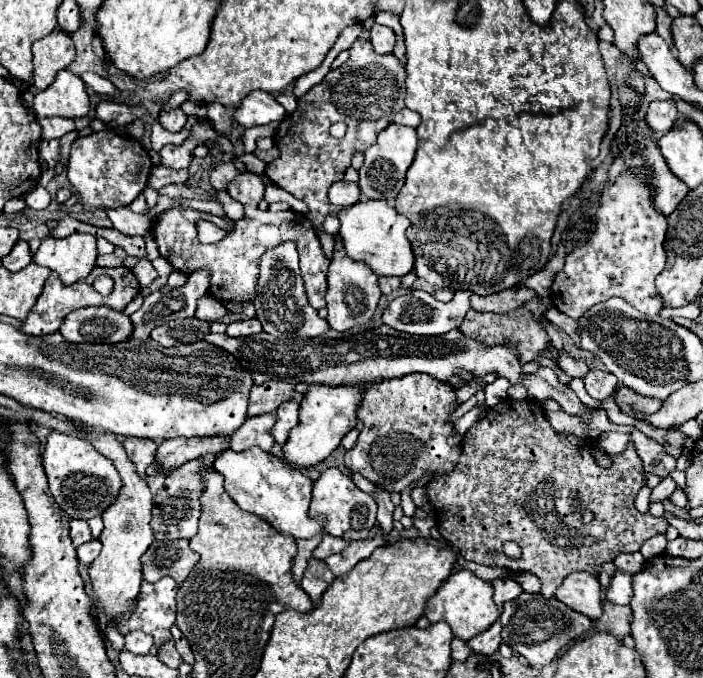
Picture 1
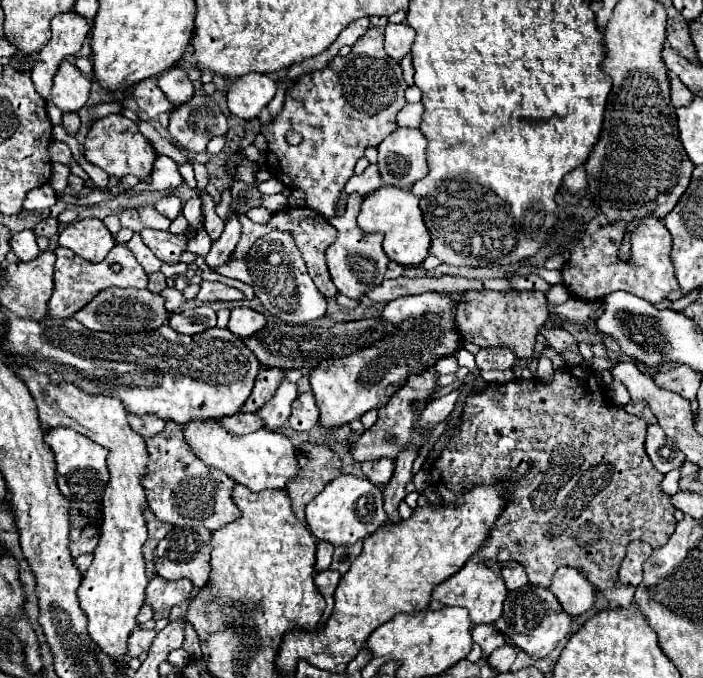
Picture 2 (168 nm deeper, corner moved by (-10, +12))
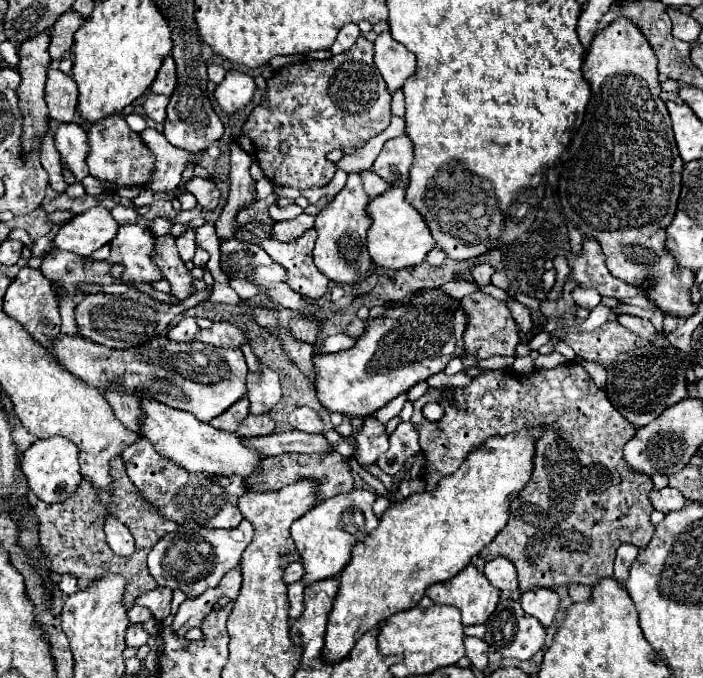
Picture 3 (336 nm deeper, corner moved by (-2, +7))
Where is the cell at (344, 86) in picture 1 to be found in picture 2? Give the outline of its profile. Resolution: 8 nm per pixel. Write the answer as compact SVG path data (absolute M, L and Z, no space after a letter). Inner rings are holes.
M370 26L348 56L336 56L322 72L298 78L286 96L284 110L272 120L272 126L262 128L268 140L268 172L288 188L300 188L306 194L306 206L332 220L340 192L354 176L354 166L364 150L378 146L396 130L396 114L406 106L406 88L400 64L384 52L382 30ZM288 130L302 134L298 146L286 142Z

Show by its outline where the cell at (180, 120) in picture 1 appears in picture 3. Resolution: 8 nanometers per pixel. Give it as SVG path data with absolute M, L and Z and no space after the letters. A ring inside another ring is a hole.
M164 57L164 65L158 69L158 77L154 79L150 91L152 93L162 93L162 95L172 95L176 85L176 65L172 57Z

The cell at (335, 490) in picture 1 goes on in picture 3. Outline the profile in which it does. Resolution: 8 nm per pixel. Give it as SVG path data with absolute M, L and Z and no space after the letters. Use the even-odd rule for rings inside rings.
M354 489L350 493L320 501L312 511L308 511L304 517L292 523L290 535L300 553L300 561L304 565L302 583L306 587L316 581L324 581L340 575L352 557L352 547L364 541L364 537L378 527L378 519L372 513L374 499L376 499L374 493Z

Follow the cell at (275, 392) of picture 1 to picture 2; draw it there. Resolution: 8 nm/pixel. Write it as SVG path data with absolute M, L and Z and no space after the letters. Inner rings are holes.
M262 368L258 372L254 390L252 390L250 398L246 400L242 412L258 412L268 402L268 398L272 398L276 394L276 388L280 386L280 380L284 380L284 378L286 378L286 374L278 368L270 368L270 370Z

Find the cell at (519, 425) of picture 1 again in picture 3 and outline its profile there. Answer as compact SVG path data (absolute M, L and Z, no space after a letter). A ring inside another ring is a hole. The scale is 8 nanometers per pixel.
M564 363L564 365L558 365L554 369L534 369L530 371L528 375L518 375L518 373L506 373L506 371L486 371L482 375L476 375L472 377L472 381L466 385L466 387L450 387L450 403L444 403L444 417L438 421L438 423L430 423L422 417L422 407L424 403L428 401L446 401L442 395L440 395L440 389L428 389L420 399L414 401L414 413L410 417L412 425L416 427L418 431L418 443L422 447L422 453L426 457L426 489L434 489L438 485L438 481L450 473L454 473L462 461L468 457L468 453L476 447L480 447L480 443L484 443L488 437L494 437L494 435L508 435L508 433L514 433L514 431L520 431L520 429L528 429L528 427L536 427L536 425L542 425L544 427L544 435L538 439L536 443L536 455L534 455L534 473L532 473L532 479L528 483L528 487L520 493L518 499L514 499L512 507L510 507L510 519L506 523L506 527L494 537L492 543L488 543L480 555L484 557L484 561L490 561L498 555L510 559L516 567L516 573L518 573L518 583L520 583L520 591L528 591L528 589L536 589L536 587L556 587L556 585L570 585L570 583L582 583L582 585L594 585L596 581L604 579L604 577L612 577L612 565L614 565L614 555L616 555L616 549L624 543L630 543L630 545L636 545L638 549L644 549L652 535L654 535L654 525L650 523L650 513L652 513L652 505L648 501L648 491L652 491L652 479L644 473L636 473L634 469L628 467L628 463L624 461L624 455L622 455L622 449L624 445L630 441L630 437L636 433L636 427L632 427L614 407L612 403L608 401L604 389L598 389L594 385L594 381L590 379L590 375L578 365L578 363Z

